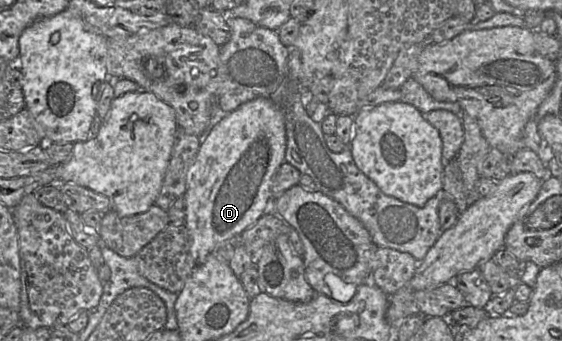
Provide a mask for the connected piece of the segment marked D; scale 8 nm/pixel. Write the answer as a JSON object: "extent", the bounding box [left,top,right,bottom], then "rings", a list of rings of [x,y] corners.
{"extent":[184,99,287,264],"rings":[[[271,99],[250,100],[222,118],[200,143],[196,159],[187,175],[184,193],[185,221],[191,247],[198,264],[223,242],[235,241],[263,214],[271,198],[271,182],[285,162],[287,139],[285,117]]]}

